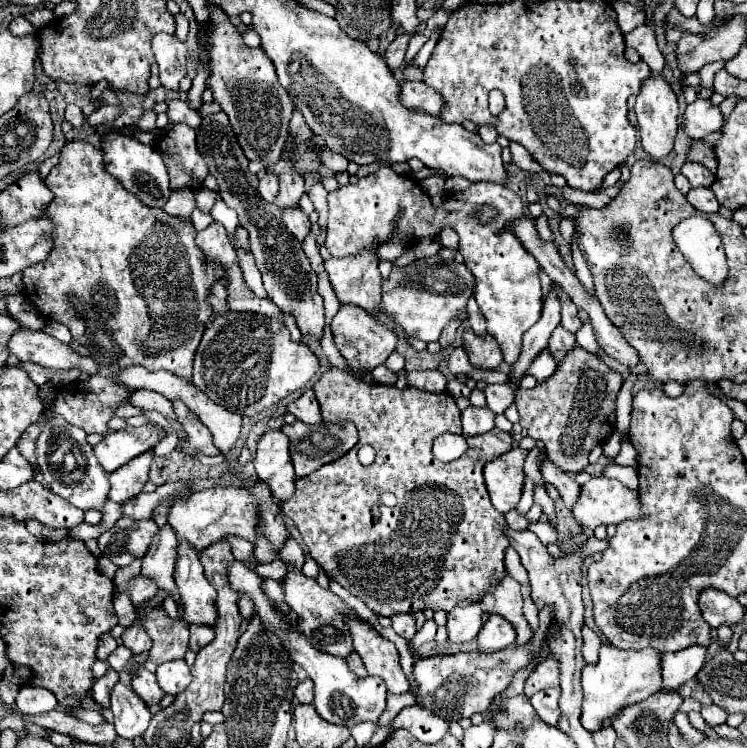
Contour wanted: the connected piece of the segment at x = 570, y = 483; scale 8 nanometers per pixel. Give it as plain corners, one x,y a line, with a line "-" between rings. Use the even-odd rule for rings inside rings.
544,460
542,462
540,472
542,472
542,476
544,476
546,482
550,482
550,484
554,484
558,488
558,492
562,496
562,502
564,502
566,510
570,512
572,506
574,506
574,500
578,500
580,484
572,476
568,476
566,472
558,470
558,466
554,466
550,460

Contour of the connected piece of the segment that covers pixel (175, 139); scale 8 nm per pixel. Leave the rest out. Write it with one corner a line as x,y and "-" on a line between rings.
176,124
170,134
158,142
158,152
170,174
170,188
194,188
198,178
208,174
204,158
196,150
196,130

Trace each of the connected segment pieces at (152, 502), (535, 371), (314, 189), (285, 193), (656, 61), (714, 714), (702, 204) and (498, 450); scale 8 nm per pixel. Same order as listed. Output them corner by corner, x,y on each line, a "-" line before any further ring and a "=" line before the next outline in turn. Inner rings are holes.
186,480
166,482
152,494
140,492
138,496
122,502
122,516
128,516
128,518
150,518
152,510
158,506
158,502
162,502
162,498
168,498
168,494
172,494
172,492
176,494
180,490
180,486
182,488
192,488
192,482
186,482
=
542,350
542,354
538,354
538,358
534,358
534,364
530,364
530,368
526,370
526,374
534,376
538,382
550,378
550,374
554,374
556,362
552,358
552,354
548,350
=
316,182
311,187
311,190
309,192
309,197
319,215
318,223
320,226
322,226
321,233
316,237
316,242
318,246
325,242
327,234
327,218
329,216
327,195
328,192
320,182
=
285,150
282,152
280,160
270,170
280,176
280,192
274,200
274,204
280,210
296,208
300,202
300,196
304,194
304,178
296,172
294,162
=
638,26
626,34
626,46
634,48
640,58
650,66
652,74
662,74
664,70
664,56
656,46
656,36
650,26
=
712,704
712,706
702,708
702,718
704,718
706,726
710,726
710,728
724,724
724,722
726,722
726,716
728,716
728,714
726,714
722,708
714,706
714,704
=
692,188
686,198
700,212
718,212
718,208
720,208
720,204
710,188
=
330,368
328,372
324,372
320,376
320,380
316,382
314,386
314,392
316,392
316,398
320,402
320,408
322,408
322,420
324,422
354,422
358,432
360,432
360,440
358,444
342,458
338,458
336,462
330,462
322,468
318,468
314,474
308,474
306,478
298,478
296,480
296,492
292,494
290,500
286,500
282,504
282,512
294,520
294,524
298,526
308,550
310,550
310,556
320,564
320,568
334,580
338,582
342,588
350,590
354,596
358,596
360,600
364,600
368,604
368,608
374,612
374,614
380,614
380,616
394,616
398,612
418,612
418,610
424,610
424,608
430,608
430,610
452,610
456,604
460,602
480,602
490,590
492,590
492,580
494,580
494,586
506,576
506,568
504,568
504,552
506,548
510,546
508,538
506,538
506,520
500,512
494,510
490,498
488,498
488,492
486,492
486,486
484,486
484,476
482,476
482,468
486,462
494,460
494,458
500,458
504,452
508,452
512,448
512,436
508,432
502,432
498,428
482,434
482,436
466,436
466,442
472,442
472,446
458,458
458,460
452,460
452,462
440,462
432,456
432,442
436,436
440,434
462,434
462,424
460,424
460,410
454,402
454,398
446,392
422,392
418,388
412,388
408,386
406,390
398,390
396,386
386,386
386,384
366,384
354,376
350,376
348,372
344,370
338,370
338,368
-
364,444
370,444
374,450
376,450
376,460
370,464
370,466
362,466
358,462
358,448
364,446
-
382,492
392,492
396,498
398,498
398,504
394,508
386,508
386,506
380,506
378,504
378,498
-
378,508
378,518
374,516
374,510

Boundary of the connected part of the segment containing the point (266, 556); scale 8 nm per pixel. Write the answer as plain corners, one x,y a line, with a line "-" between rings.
264,536
258,538
258,544
256,544
256,548
254,548
254,554
256,554
256,558
258,558
262,564
268,564
268,562
280,558
278,552
274,552
274,550
270,548
270,544
268,544
268,540
266,540

